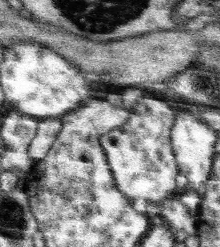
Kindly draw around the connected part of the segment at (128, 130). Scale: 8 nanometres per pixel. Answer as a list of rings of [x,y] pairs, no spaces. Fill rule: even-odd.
[[[144,95],[134,103],[134,106],[131,119],[122,128],[107,133],[101,139],[100,145],[105,145],[105,153],[109,153],[108,165],[113,165],[112,173],[117,173],[117,185],[121,185],[121,189],[125,189],[125,195],[133,197],[133,205],[137,205],[137,209],[141,209],[141,213],[146,213],[150,203],[158,206],[161,201],[180,192],[175,185],[175,178],[179,174],[179,163],[176,161],[171,141],[172,128],[176,124],[179,114],[169,107],[161,95]]]

